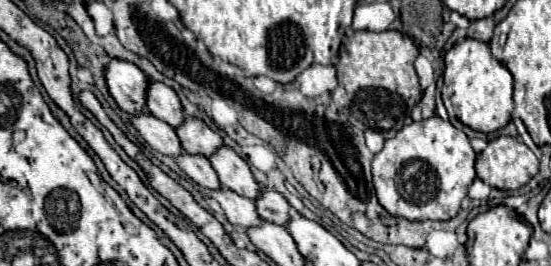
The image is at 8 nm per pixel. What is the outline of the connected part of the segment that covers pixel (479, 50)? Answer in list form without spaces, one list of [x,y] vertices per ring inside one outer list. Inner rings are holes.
[[[464,39],[444,55],[444,65],[442,101],[450,121],[460,121],[480,133],[492,133],[506,127],[514,109],[512,75],[502,63],[494,61],[490,55],[490,45],[476,39]]]

